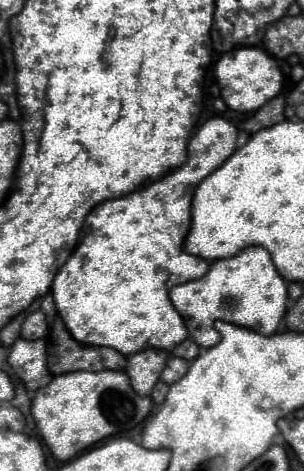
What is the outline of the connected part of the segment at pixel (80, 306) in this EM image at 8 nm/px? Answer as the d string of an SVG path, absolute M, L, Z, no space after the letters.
M224 117L208 119L190 139L188 161L182 167L150 183L146 189L132 191L120 199L100 203L100 209L94 209L90 217L86 217L86 233L80 245L56 273L52 283L55 307L60 317L64 317L64 323L68 325L68 331L72 333L72 337L76 337L76 341L84 345L112 347L124 355L132 355L148 347L170 349L188 337L188 329L180 313L170 303L168 291L174 285L202 277L210 267L206 259L186 253L182 245L190 231L190 205L196 191L196 179L200 185L200 181L208 177L208 173L216 171L236 151L236 137L238 129L232 121Z

